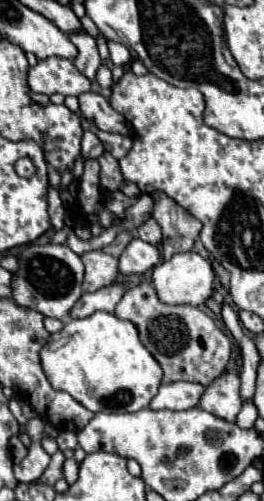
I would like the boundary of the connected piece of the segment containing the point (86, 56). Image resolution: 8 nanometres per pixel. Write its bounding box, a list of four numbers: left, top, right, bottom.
[69,33,103,83]

